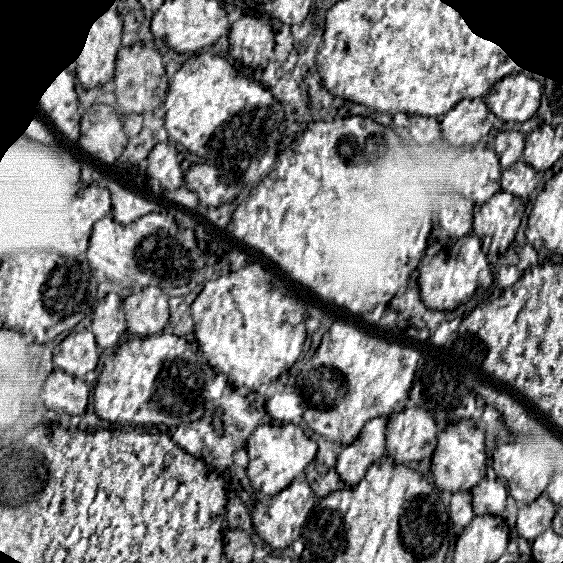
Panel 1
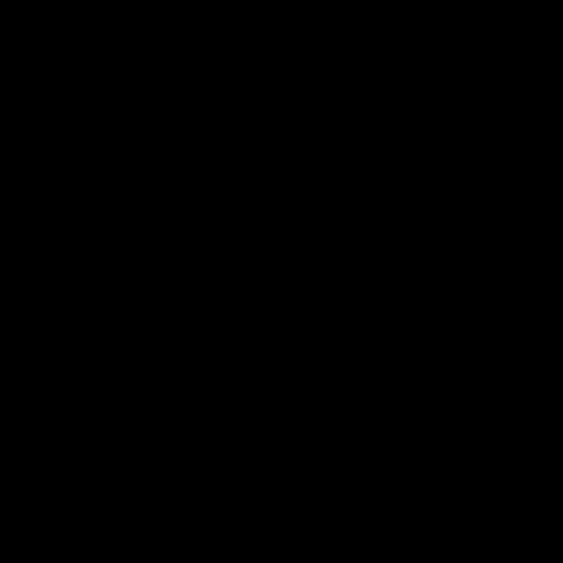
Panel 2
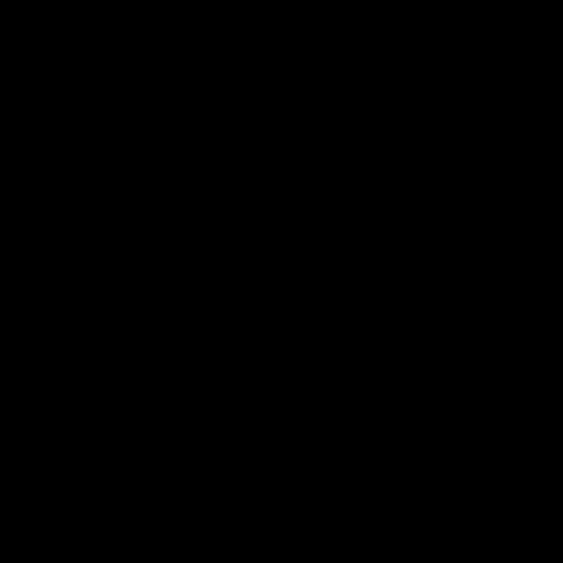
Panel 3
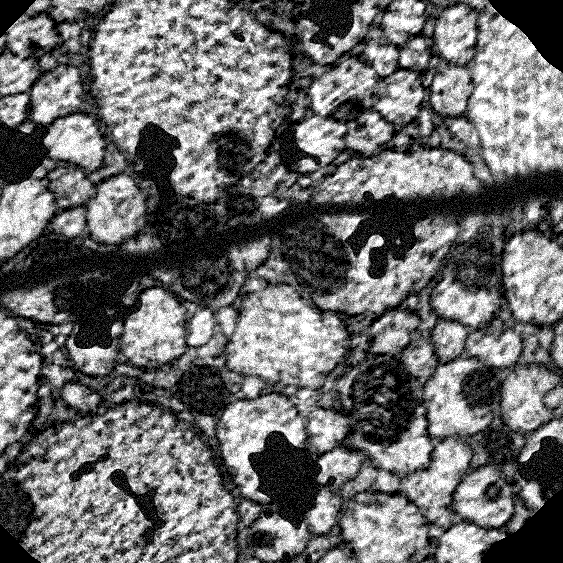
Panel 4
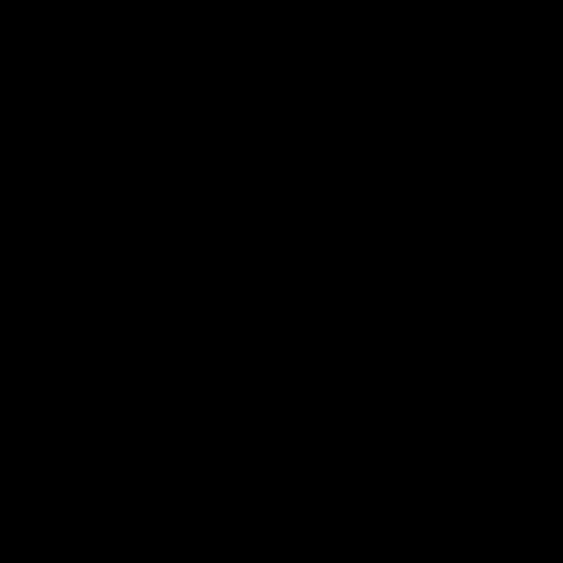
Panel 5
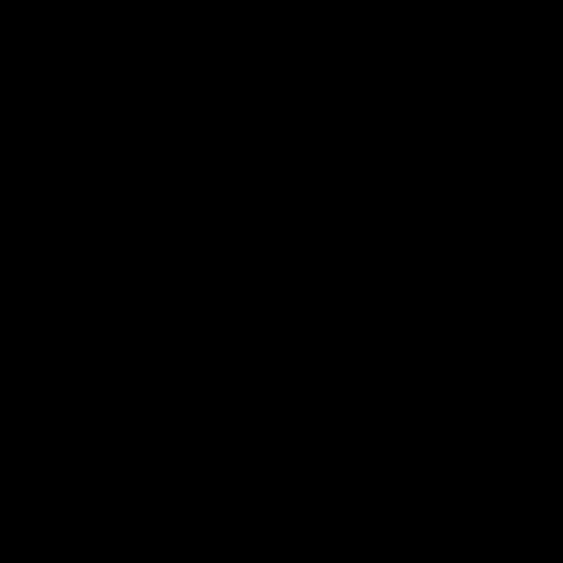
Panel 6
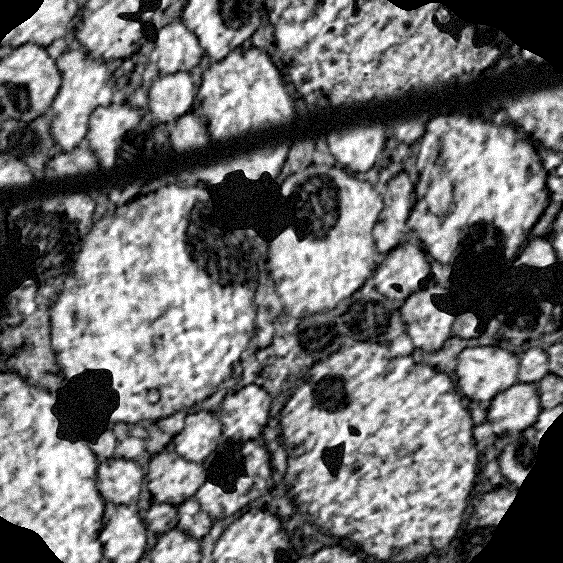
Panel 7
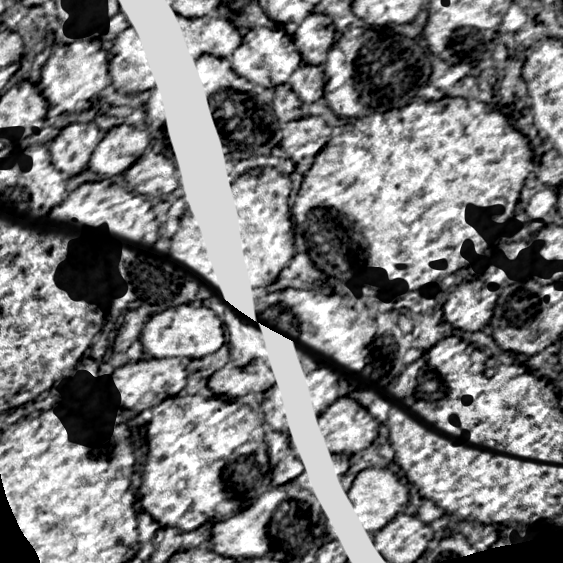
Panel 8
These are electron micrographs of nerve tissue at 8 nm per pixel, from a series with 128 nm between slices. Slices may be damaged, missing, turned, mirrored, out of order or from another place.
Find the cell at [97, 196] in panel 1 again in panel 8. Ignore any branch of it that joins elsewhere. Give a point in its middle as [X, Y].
[136, 62]

